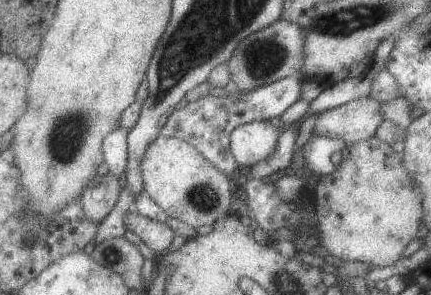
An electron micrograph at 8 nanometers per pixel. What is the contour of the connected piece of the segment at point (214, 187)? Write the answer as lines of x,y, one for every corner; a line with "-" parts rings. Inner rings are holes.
158,136
148,144
140,173
146,195
167,217
187,223
193,228
211,225
230,209
229,181
224,173
212,167
189,143
172,136

